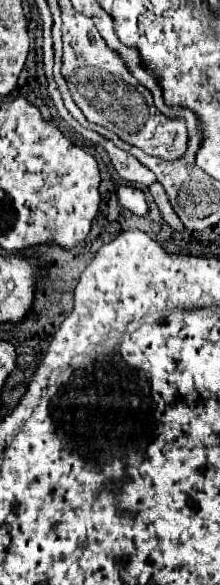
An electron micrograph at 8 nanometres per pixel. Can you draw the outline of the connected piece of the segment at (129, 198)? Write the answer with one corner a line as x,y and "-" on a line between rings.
119,187
117,189
117,197
119,197
119,203
129,209
133,215
137,217
145,217
149,213
149,207
147,207
147,201
145,201
145,195
141,189
135,189
135,187

